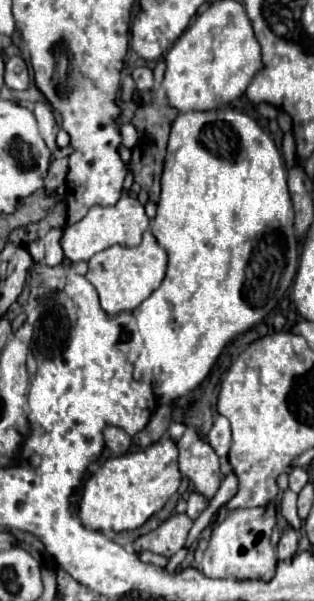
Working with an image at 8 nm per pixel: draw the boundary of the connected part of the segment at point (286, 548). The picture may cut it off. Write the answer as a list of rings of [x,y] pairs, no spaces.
[[[288,528],[282,532],[280,536],[280,542],[278,542],[278,558],[280,560],[290,560],[294,554],[296,554],[296,548],[298,548],[298,532]]]

